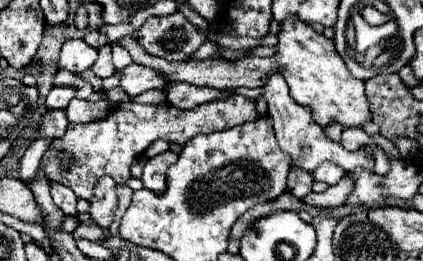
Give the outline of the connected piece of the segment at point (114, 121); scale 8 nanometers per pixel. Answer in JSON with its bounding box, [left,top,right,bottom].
[45,96,259,200]

